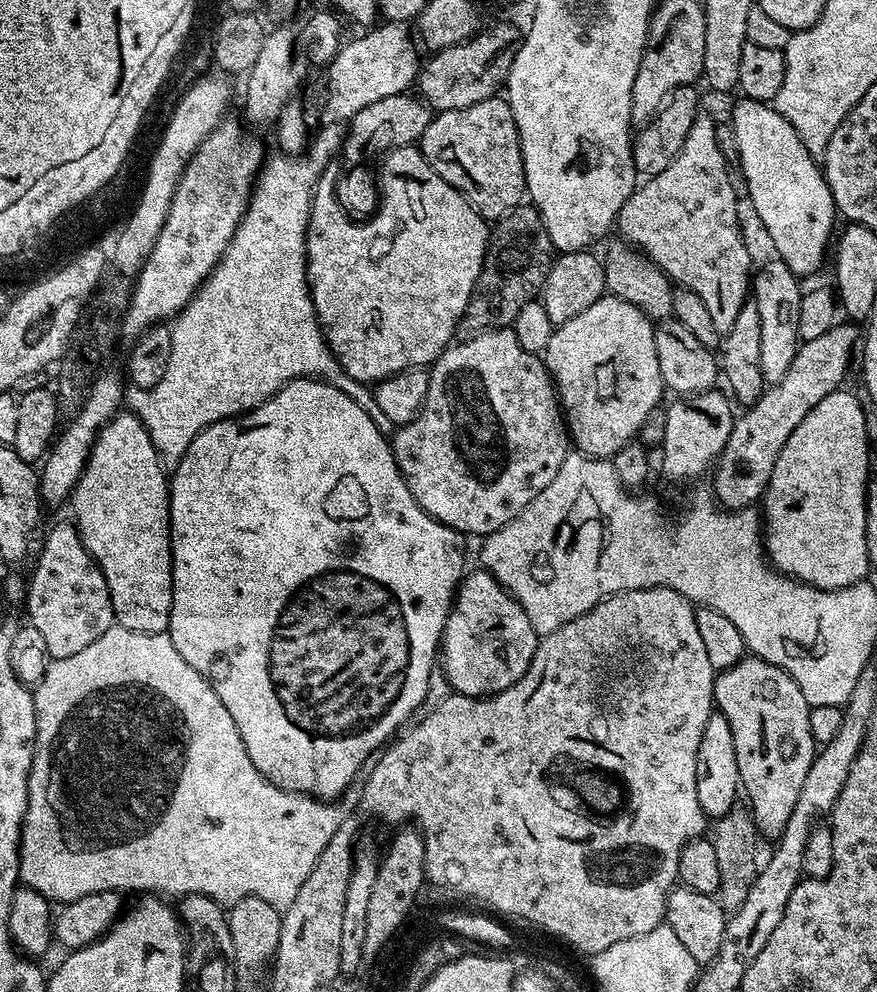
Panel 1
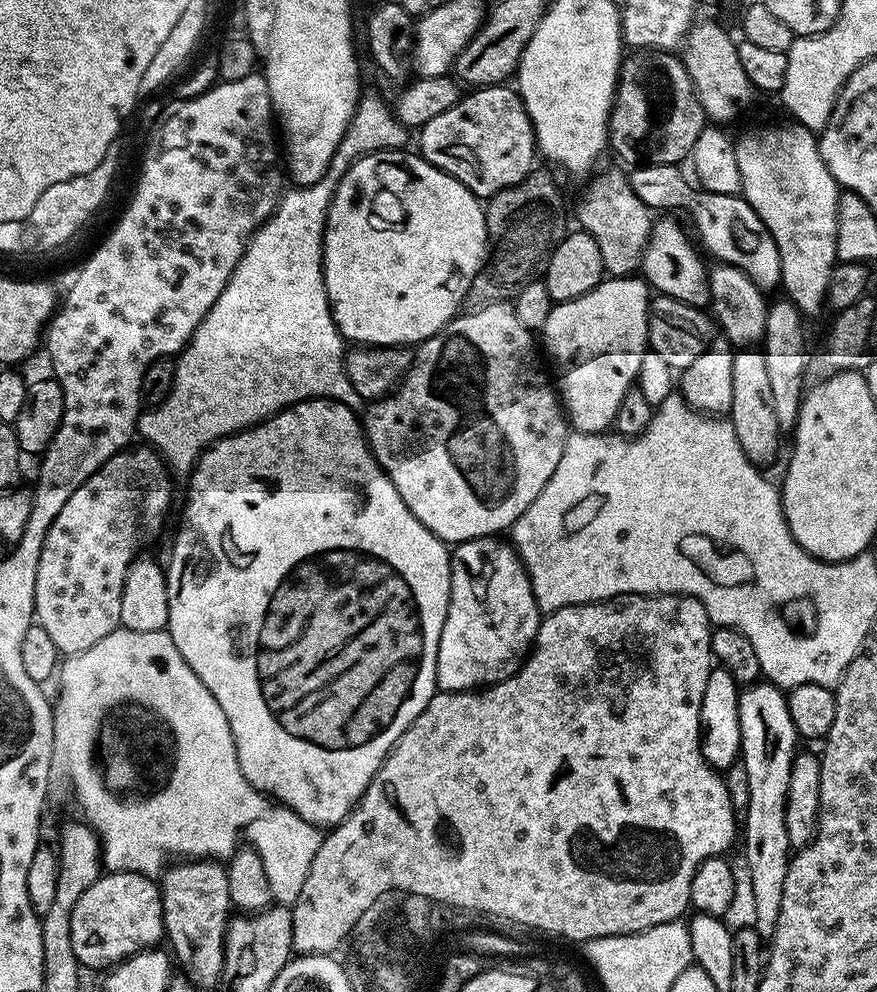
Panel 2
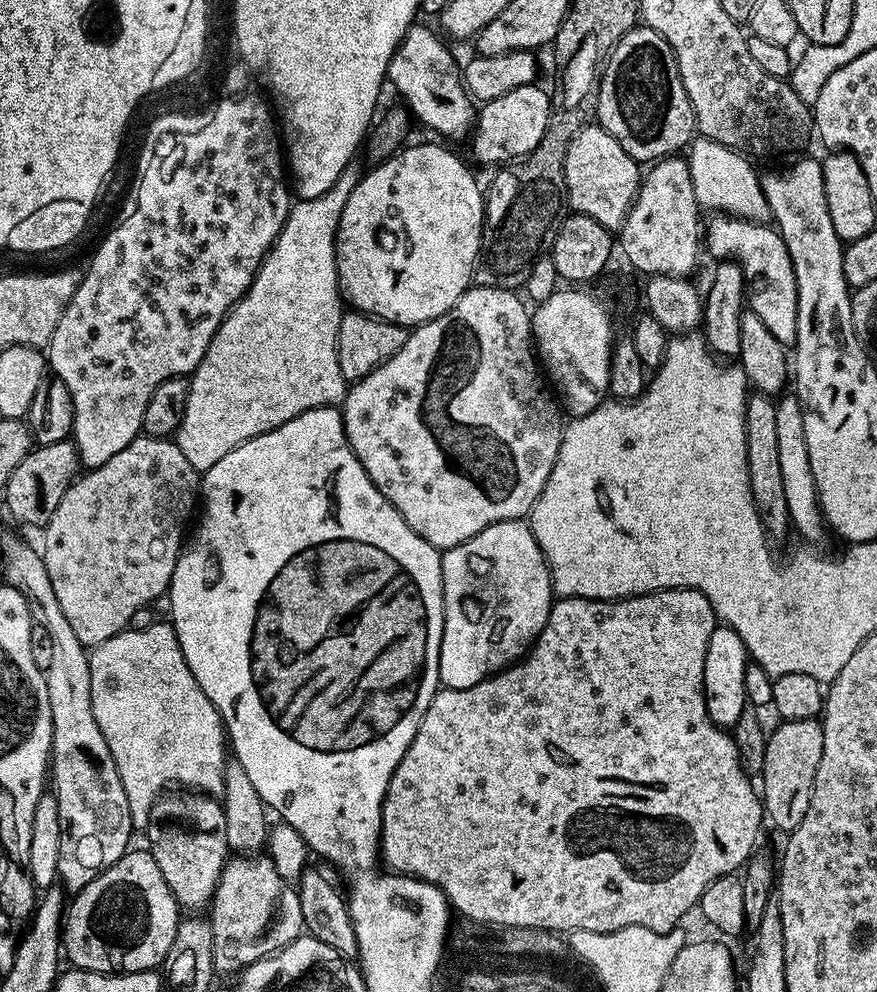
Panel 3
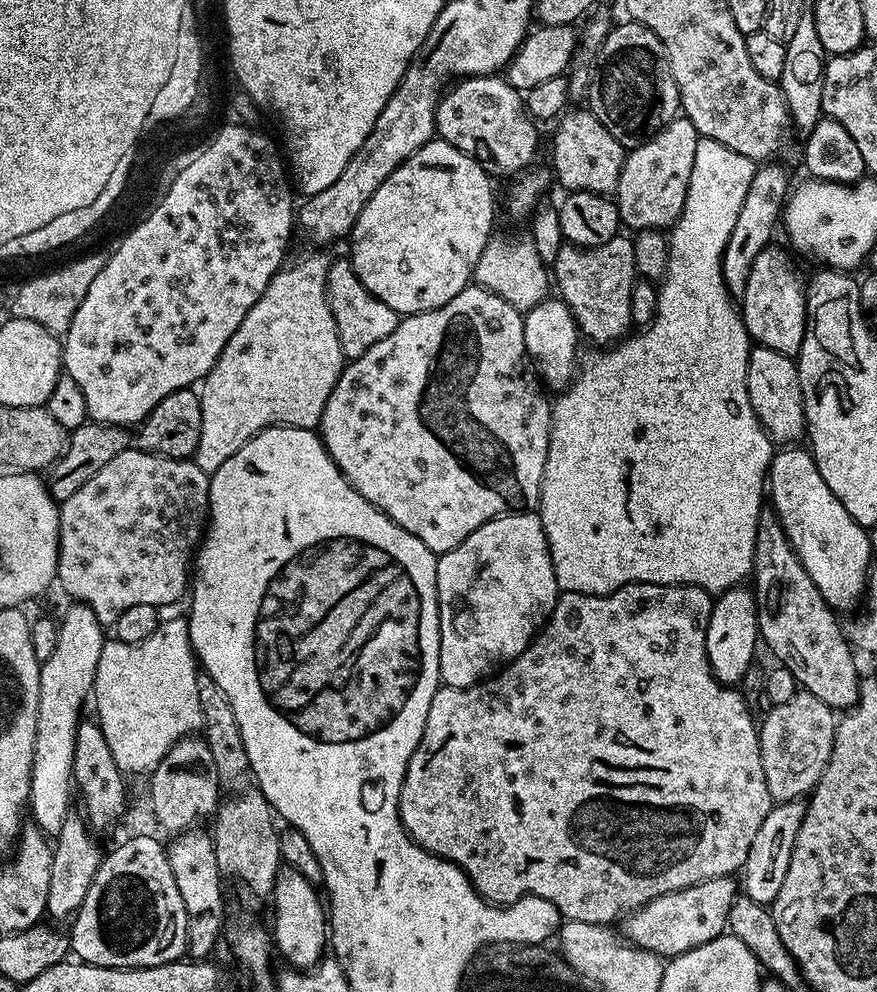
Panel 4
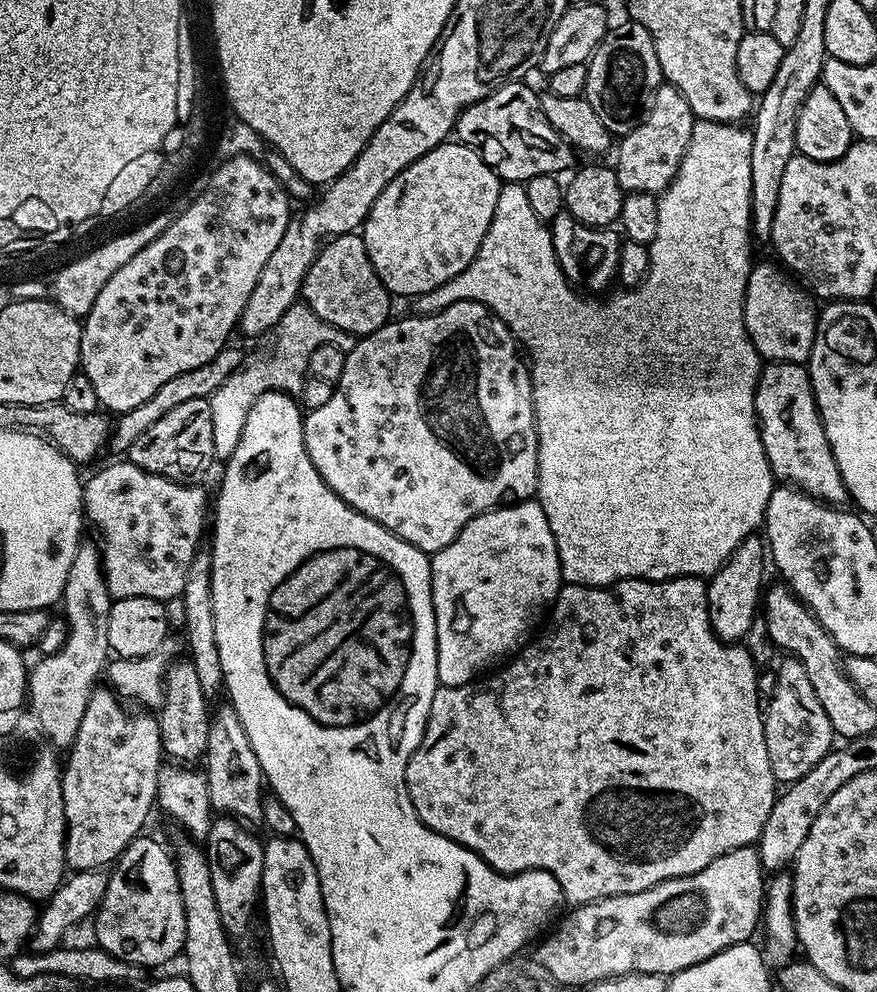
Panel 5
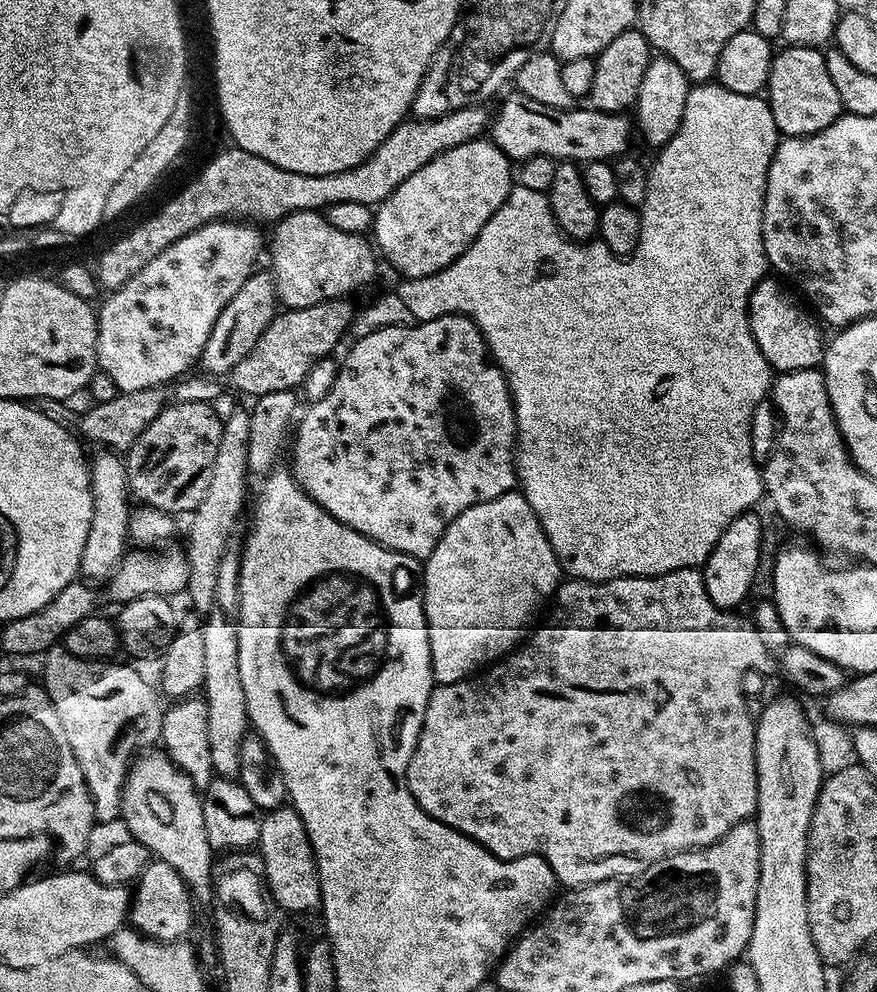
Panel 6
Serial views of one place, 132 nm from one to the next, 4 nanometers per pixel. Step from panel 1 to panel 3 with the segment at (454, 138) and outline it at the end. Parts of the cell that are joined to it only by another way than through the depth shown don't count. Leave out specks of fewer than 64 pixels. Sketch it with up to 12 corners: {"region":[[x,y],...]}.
{"region":[[539,83],[481,105],[472,156],[503,166],[542,142],[553,97]]}

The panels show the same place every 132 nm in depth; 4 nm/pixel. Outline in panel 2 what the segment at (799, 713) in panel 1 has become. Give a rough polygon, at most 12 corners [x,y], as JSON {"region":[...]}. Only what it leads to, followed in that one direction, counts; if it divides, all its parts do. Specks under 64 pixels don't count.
{"region":[[740,694],[742,816],[755,931],[782,914],[790,853],[786,794],[798,751],[788,698]]}

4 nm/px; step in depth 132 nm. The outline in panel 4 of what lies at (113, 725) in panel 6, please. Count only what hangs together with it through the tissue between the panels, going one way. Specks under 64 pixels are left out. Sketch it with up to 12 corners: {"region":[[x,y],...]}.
{"region":[[83,815],[54,838],[49,921],[71,921],[102,859]]}

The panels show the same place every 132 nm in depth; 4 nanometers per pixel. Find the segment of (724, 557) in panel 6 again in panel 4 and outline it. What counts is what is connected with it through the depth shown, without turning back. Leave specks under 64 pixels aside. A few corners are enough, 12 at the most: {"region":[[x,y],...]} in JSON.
{"region":[[756,594],[712,601],[706,654],[717,680],[739,685],[757,659]]}

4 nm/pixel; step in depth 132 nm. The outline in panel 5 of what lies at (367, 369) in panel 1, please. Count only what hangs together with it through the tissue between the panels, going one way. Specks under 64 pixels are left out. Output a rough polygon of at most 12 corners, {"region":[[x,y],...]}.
{"region":[[439,144],[378,194],[366,254],[396,298],[478,254],[502,181]]}

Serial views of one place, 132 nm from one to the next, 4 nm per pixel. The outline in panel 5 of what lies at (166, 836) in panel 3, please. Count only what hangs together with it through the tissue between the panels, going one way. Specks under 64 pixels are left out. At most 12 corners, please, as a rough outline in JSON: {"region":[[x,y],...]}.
{"region":[[173,659],[158,709],[172,762],[208,750],[210,698],[191,659]]}

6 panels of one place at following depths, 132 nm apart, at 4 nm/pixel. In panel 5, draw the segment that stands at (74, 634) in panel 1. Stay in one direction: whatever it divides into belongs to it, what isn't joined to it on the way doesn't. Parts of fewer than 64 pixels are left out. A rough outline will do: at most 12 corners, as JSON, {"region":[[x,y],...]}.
{"region":[[127,462],[89,480],[113,600],[183,597],[210,506]]}

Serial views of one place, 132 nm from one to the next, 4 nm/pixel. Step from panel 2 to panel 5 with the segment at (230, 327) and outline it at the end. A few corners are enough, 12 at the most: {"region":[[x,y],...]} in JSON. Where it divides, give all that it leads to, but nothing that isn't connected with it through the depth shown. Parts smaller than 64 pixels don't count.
{"region":[[307,304],[274,329],[284,356],[245,359],[210,397],[217,457],[264,392],[297,394],[316,348],[342,340]]}

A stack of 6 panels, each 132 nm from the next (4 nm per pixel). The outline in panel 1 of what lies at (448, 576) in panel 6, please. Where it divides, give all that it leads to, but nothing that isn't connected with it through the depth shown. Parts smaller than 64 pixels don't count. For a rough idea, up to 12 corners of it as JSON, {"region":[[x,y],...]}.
{"region":[[490,572],[461,579],[444,624],[453,693],[526,674],[538,637]]}

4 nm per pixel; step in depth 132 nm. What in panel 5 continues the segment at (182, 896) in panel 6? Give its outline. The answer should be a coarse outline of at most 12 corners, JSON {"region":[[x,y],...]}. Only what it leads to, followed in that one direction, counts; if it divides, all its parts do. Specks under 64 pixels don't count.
{"region":[[148,834],[115,861],[95,943],[141,969],[184,950],[173,853]]}

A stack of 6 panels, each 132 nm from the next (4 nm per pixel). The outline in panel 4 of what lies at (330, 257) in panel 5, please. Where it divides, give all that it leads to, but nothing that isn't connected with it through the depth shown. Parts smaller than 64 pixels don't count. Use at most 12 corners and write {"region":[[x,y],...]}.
{"region":[[351,259],[326,282],[345,361],[382,342],[402,319],[374,298]]}

